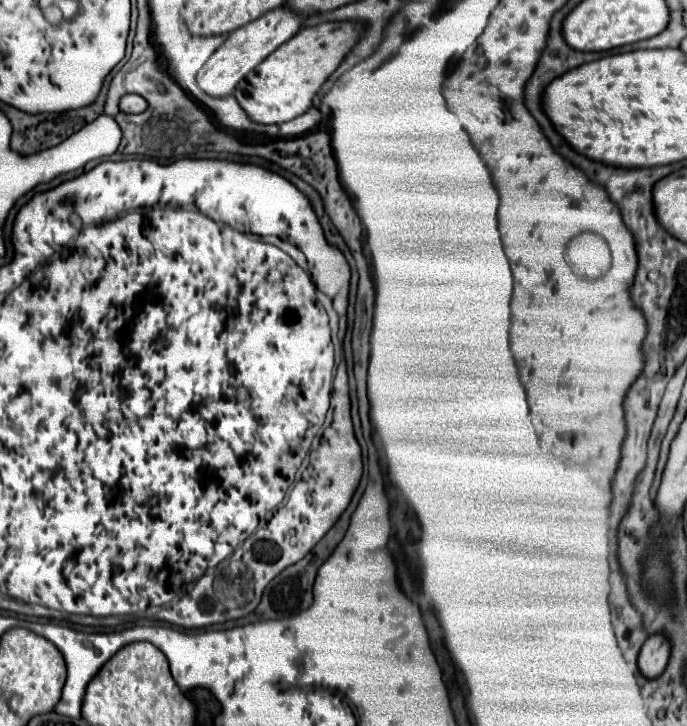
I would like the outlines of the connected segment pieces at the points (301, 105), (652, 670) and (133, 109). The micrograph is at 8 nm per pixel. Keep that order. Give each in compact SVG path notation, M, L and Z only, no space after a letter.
M326 22L306 28L284 42L246 78L240 80L234 96L252 122L284 124L312 108L312 100L328 76L338 68L342 56L358 42L360 26L354 22Z
M650 636L638 656L638 668L646 678L654 680L660 676L660 672L664 672L668 656L670 656L668 640L664 636Z
M126 94L122 100L120 100L120 112L124 114L140 114L148 108L146 100L138 94Z

